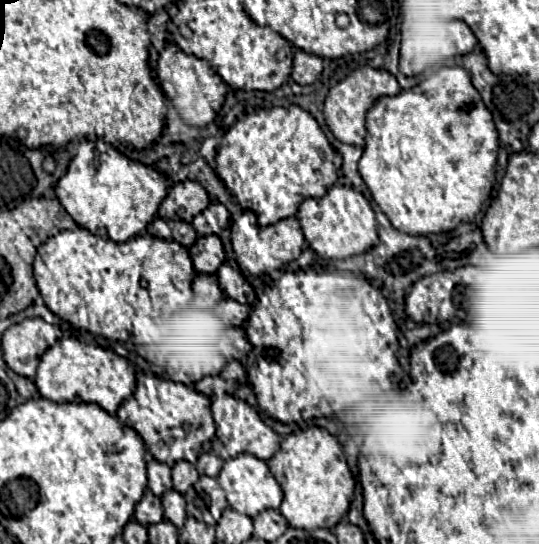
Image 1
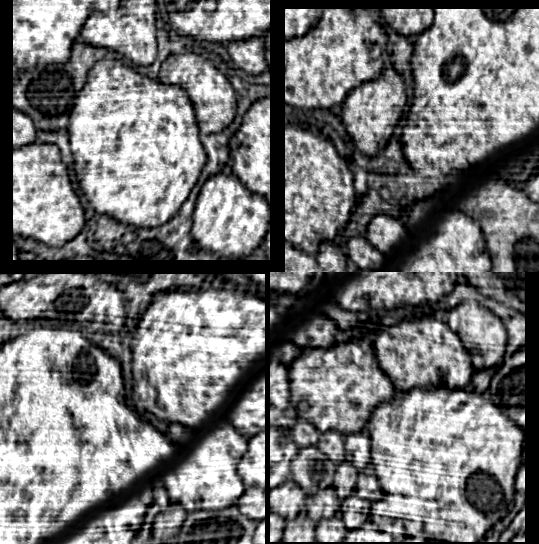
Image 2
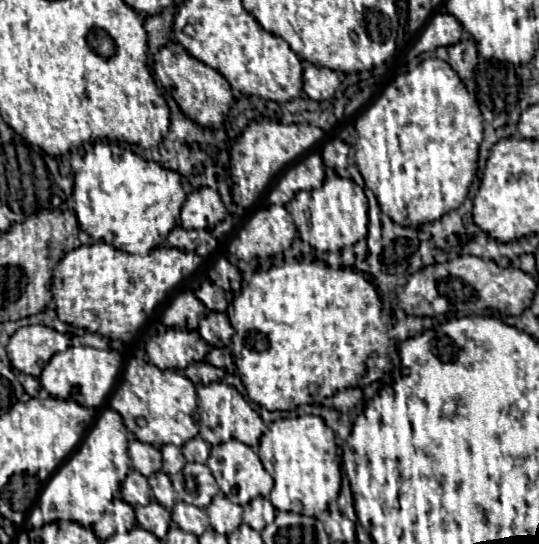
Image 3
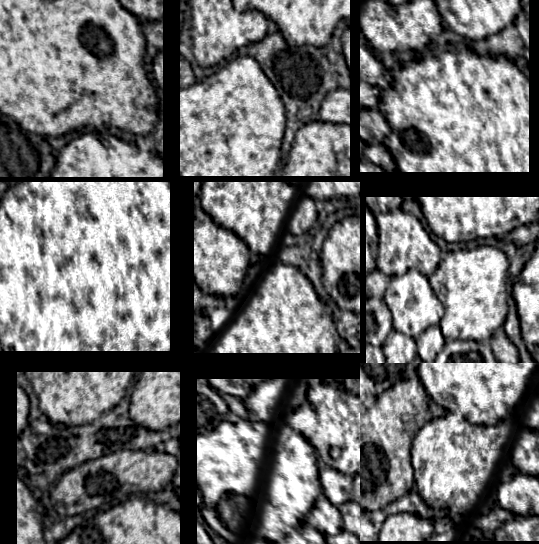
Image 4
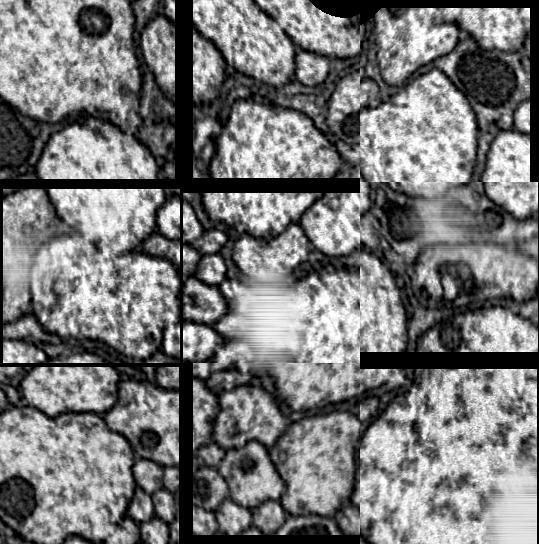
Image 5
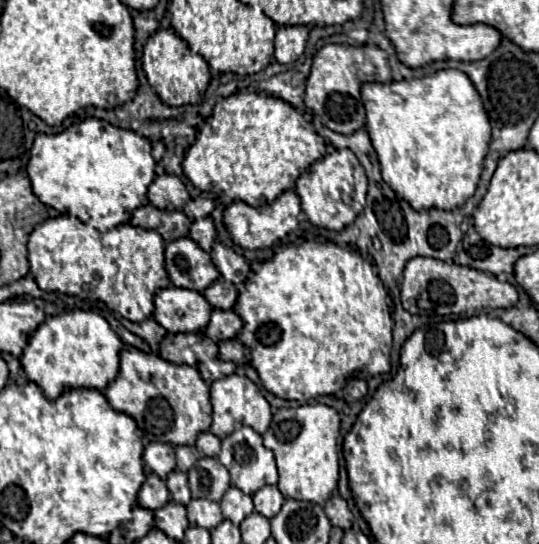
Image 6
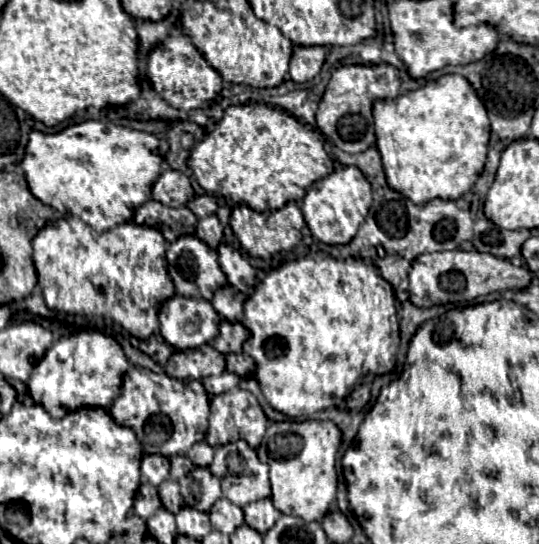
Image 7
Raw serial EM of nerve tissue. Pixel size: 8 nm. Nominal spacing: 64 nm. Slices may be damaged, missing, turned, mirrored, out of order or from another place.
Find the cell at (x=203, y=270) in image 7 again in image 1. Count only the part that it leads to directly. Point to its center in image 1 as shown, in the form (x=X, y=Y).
(x=207, y=293)

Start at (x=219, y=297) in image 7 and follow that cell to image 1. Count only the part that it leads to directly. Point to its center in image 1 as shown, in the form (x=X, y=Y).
(x=230, y=313)

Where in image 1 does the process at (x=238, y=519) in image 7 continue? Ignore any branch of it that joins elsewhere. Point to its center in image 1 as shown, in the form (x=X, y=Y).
(x=234, y=529)

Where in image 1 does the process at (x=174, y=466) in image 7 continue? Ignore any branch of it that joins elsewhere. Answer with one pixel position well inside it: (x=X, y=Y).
(x=185, y=476)

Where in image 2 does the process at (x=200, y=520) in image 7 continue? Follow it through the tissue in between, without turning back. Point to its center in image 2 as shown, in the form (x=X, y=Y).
(x=326, y=504)

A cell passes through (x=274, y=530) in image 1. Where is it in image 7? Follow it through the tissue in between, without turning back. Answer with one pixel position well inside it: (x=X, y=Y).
(x=262, y=515)

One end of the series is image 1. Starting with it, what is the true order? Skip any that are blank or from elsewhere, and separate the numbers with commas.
1, 2, 3, 4, 5, 6, 7

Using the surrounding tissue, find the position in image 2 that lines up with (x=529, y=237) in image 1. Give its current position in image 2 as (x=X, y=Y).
(x=35, y=230)

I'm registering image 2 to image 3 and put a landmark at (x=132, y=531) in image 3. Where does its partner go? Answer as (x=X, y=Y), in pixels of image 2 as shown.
(x=374, y=525)

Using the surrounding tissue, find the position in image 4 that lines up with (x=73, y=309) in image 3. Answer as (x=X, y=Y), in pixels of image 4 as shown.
(x=432, y=492)

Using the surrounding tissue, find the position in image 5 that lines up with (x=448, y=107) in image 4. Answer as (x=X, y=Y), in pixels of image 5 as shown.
(x=320, y=328)

